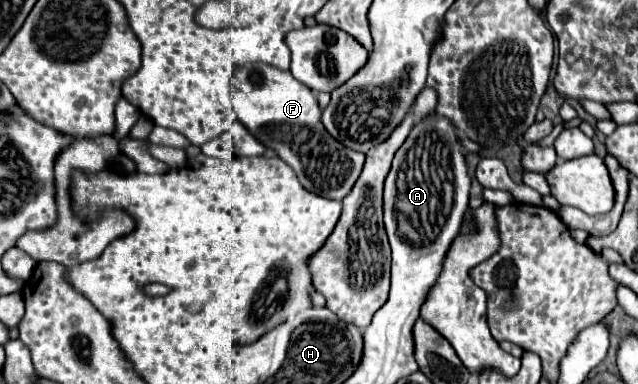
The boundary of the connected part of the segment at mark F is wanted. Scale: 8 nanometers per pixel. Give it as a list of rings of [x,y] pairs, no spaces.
[[[245,63],[241,67],[235,67],[233,77],[231,77],[231,99],[233,99],[233,111],[241,119],[241,123],[265,145],[271,147],[279,153],[279,157],[297,173],[301,185],[321,197],[327,199],[337,199],[341,201],[343,197],[349,195],[353,189],[355,181],[361,175],[365,155],[357,153],[353,149],[343,147],[339,141],[335,141],[325,127],[321,125],[321,111],[317,105],[315,95],[311,93],[309,87],[299,83],[289,71],[275,69],[273,65],[267,63]]]

